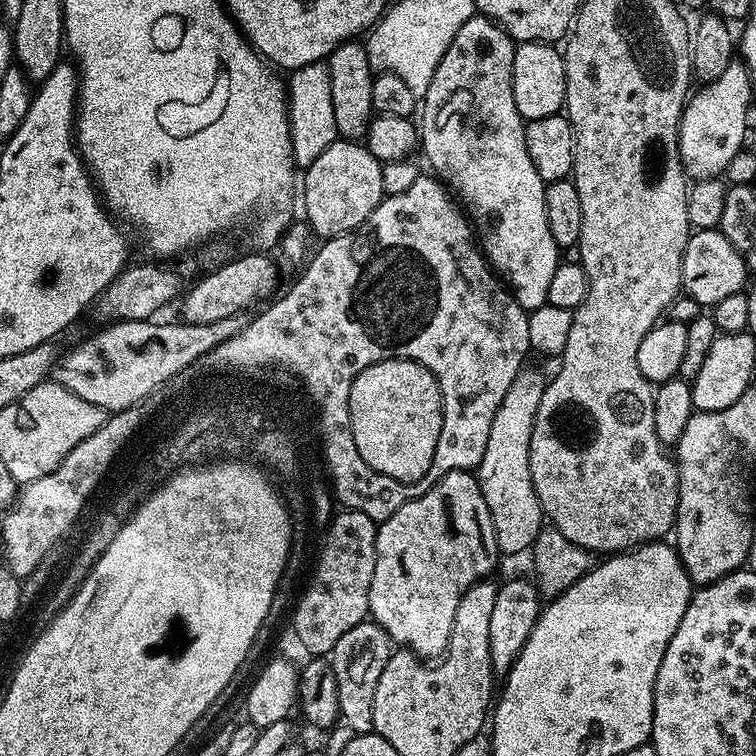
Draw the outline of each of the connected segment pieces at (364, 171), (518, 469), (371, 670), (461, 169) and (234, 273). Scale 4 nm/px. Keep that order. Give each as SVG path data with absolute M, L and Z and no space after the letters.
M337 138L303 173L302 196L303 192L303 219L309 229L320 238L341 236L366 222L384 199L382 165L363 143Z
M531 366L525 367L516 375L510 390L506 390L506 398L502 398L502 406L498 406L498 414L494 414L494 426L490 426L490 442L486 442L486 454L482 454L480 467L474 472L476 479L480 482L482 498L486 498L486 510L490 510L490 522L494 522L496 547L503 555L504 552L508 556L516 556L519 552L527 553L538 538L540 529L546 524L540 499L534 490L534 482L530 478L530 462L528 461L530 434L534 426L538 402L542 402L545 383L546 376L535 372Z
M365 620L351 627L338 638L328 656L328 661L338 684L338 702L341 721L346 722L355 735L364 735L373 728L374 693L386 662L392 653L392 643L388 635L375 621Z
M483 14L470 17L462 26L462 30L458 30L458 34L454 34L454 42L450 42L450 50L446 50L446 54L442 54L442 62L438 62L438 70L434 70L434 78L430 78L430 86L422 97L422 107L418 112L418 144L422 152L424 148L424 156L428 159L429 166L433 168L429 169L451 189L455 199L462 205L463 211L470 217L485 260L502 277L503 283L510 289L512 297L525 310L531 310L541 308L543 304L548 302L550 277L562 262L562 252L561 249L557 248L554 238L550 234L550 226L546 222L546 202L544 201L546 181L538 174L538 170L534 170L534 162L530 162L530 150L526 150L526 134L524 133L526 121L518 114L518 106L514 106L512 67L514 66L515 53L516 44L499 24L495 24Z
M252 250L249 256L240 256L237 260L232 260L205 276L204 274L205 272L183 293L179 301L180 312L184 315L181 317L185 324L209 324L227 316L239 316L247 313L247 308L255 309L277 291L275 262L268 254L261 254L256 250Z

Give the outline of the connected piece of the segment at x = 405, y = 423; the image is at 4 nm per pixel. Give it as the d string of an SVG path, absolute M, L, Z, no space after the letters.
M384 359L372 363L352 380L351 433L358 454L384 477L412 484L425 476L433 464L443 417L438 382L421 363L410 359Z

